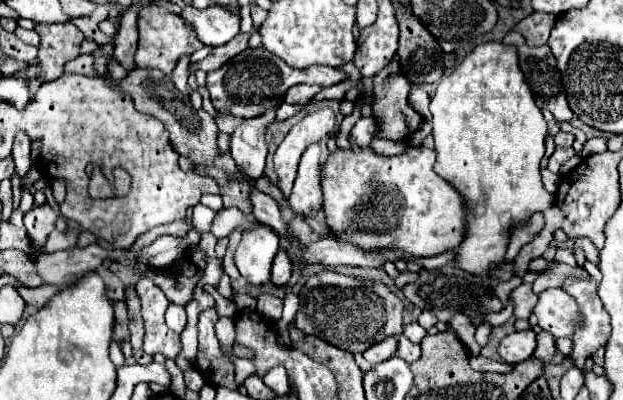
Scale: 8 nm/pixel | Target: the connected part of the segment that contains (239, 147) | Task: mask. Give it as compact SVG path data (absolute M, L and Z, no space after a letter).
M276 107L269 109L262 117L242 119L238 129L232 133L230 139L230 155L234 157L238 169L248 177L262 177L268 143L266 143L266 129L276 117Z

